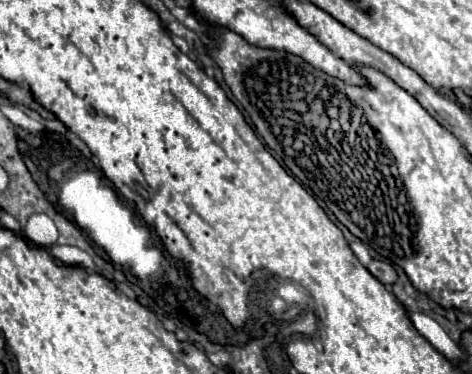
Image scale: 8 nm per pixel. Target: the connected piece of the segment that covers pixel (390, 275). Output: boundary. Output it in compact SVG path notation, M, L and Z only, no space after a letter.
M372 260L370 264L368 264L368 270L384 284L384 286L392 286L394 282L396 282L396 270L390 266L390 264L386 264L386 262L380 262L380 260Z

